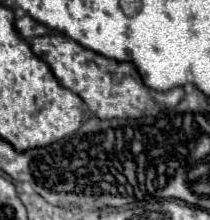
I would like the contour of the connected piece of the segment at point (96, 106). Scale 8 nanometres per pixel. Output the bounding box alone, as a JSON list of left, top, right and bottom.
[29,33,185,119]

